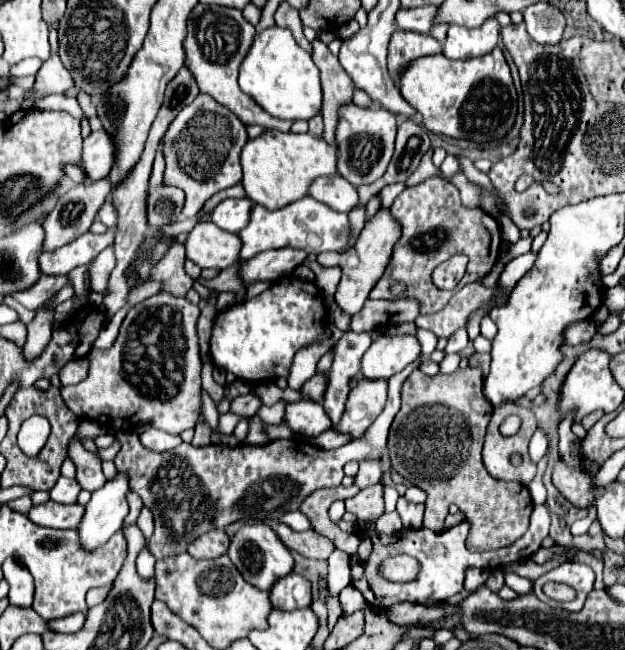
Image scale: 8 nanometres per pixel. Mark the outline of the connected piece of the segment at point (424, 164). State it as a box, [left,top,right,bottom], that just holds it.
[406,150,441,188]

